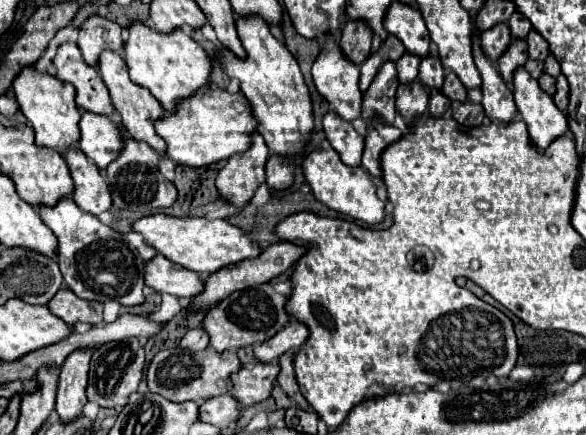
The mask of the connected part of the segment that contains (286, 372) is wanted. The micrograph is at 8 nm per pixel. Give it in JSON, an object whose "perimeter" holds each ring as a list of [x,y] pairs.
{"perimeter":[[[289,351],[289,353],[285,353],[285,355],[279,359],[281,373],[279,373],[279,377],[277,377],[277,383],[281,385],[281,389],[283,389],[291,399],[295,399],[295,403],[297,403],[299,409],[307,409],[309,405],[307,405],[305,397],[301,395],[299,385],[297,385],[297,379],[295,379],[295,369],[293,369],[293,359],[295,359],[295,355],[297,355],[297,351]]]}

